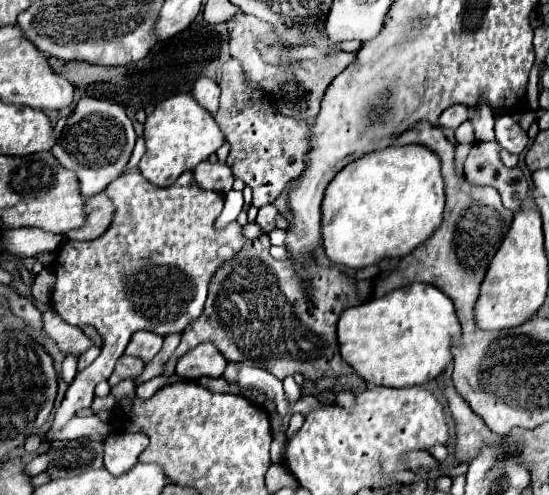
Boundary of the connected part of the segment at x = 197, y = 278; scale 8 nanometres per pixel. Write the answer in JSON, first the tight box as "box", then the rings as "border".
{"box":[52,171,246,431],"border":[[[140,171],[124,173],[106,187],[106,193],[116,205],[110,229],[94,241],[68,241],[54,263],[54,309],[66,323],[92,325],[102,337],[102,353],[90,367],[78,371],[54,415],[52,429],[56,431],[78,409],[92,405],[94,387],[112,375],[112,367],[136,331],[146,329],[158,335],[180,333],[190,321],[200,317],[208,281],[222,265],[218,247],[226,243],[234,251],[240,251],[246,243],[238,223],[230,223],[222,231],[214,229],[224,197],[202,189],[192,171],[180,175],[170,187],[154,187]]]}

